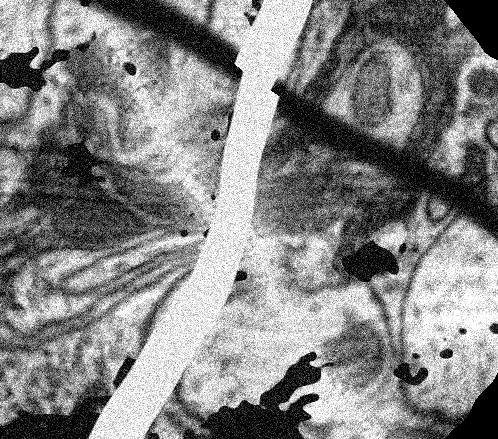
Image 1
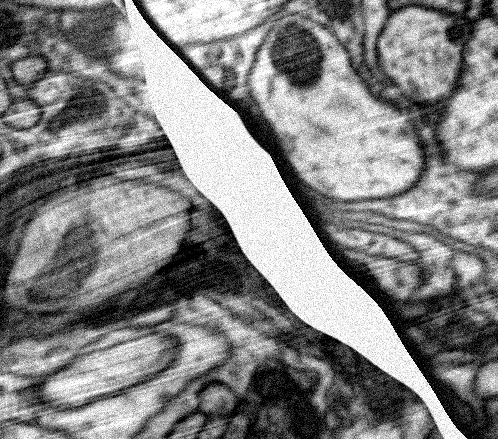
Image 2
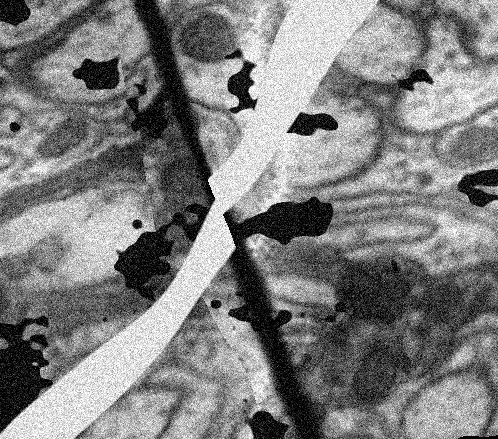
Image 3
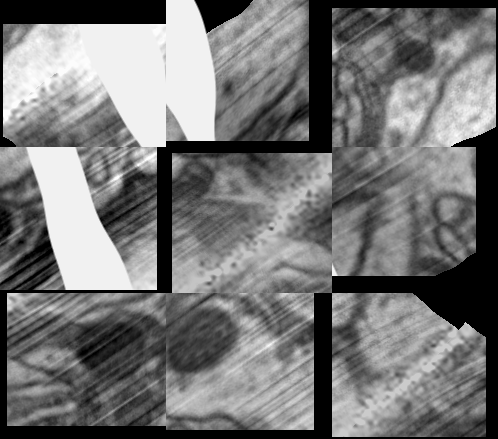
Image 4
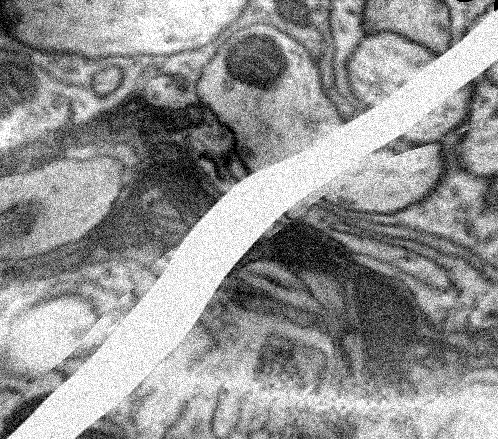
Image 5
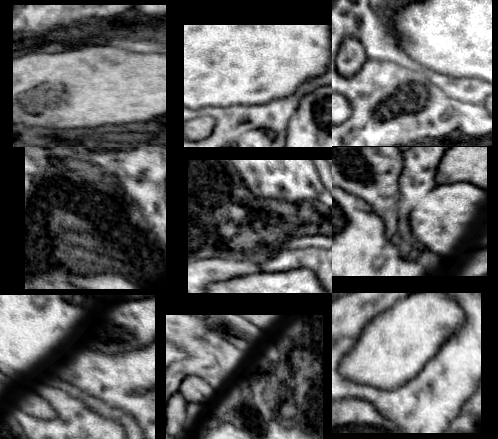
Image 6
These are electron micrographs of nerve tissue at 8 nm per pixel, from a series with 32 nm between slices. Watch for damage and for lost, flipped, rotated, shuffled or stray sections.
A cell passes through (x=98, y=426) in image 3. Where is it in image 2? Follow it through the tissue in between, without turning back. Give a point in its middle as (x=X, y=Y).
(x=99, y=374)

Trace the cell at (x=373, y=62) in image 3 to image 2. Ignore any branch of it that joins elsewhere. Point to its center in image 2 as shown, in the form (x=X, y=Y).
(x=420, y=51)

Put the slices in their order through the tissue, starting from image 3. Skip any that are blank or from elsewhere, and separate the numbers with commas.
3, 4, 6, 5, 1, 2

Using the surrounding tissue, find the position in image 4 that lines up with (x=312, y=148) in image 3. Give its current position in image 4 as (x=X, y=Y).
(x=302, y=406)

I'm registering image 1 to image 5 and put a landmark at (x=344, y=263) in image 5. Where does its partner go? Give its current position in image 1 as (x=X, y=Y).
(x=161, y=221)

